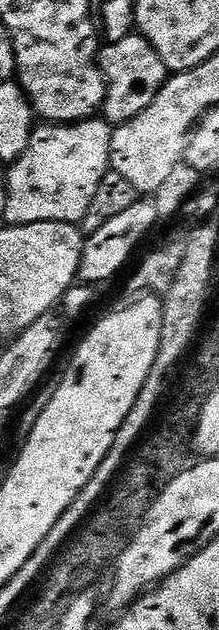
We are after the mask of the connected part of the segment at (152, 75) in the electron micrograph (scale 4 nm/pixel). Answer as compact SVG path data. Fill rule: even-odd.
M141 35L120 39L120 43L103 44L100 49L100 68L106 79L105 120L117 127L147 109L168 80L166 64Z

